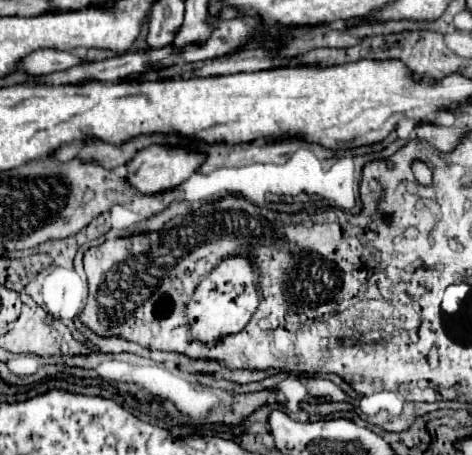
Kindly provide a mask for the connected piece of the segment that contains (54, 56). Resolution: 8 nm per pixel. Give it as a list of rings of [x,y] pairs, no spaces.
[[[37,50],[29,56],[25,56],[19,68],[33,74],[33,76],[45,76],[45,74],[53,74],[59,70],[67,70],[67,68],[77,66],[77,64],[81,64],[81,60],[71,52]]]

